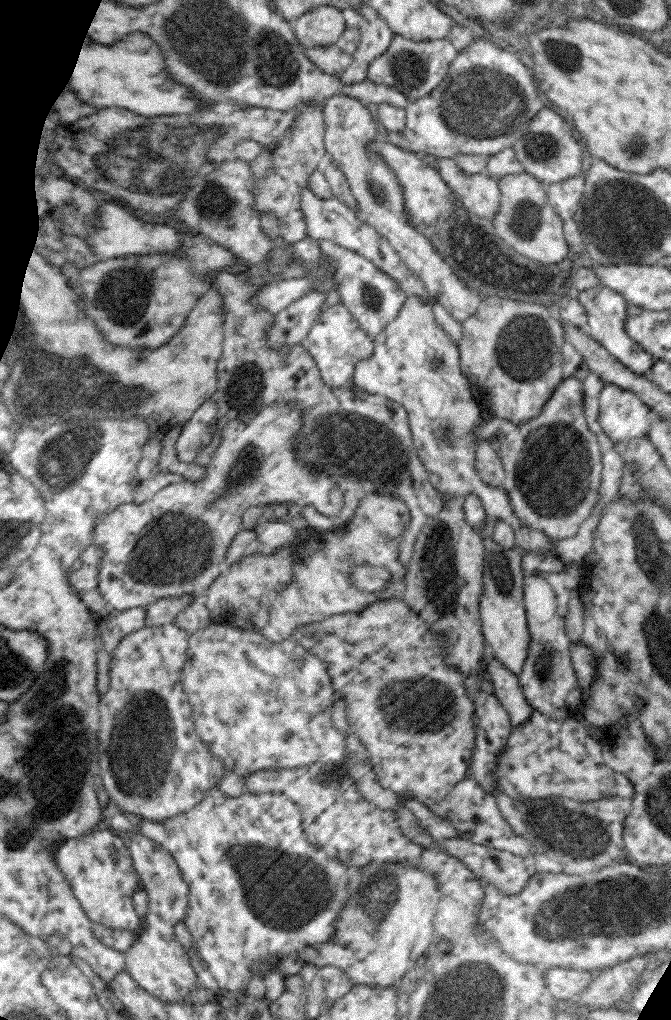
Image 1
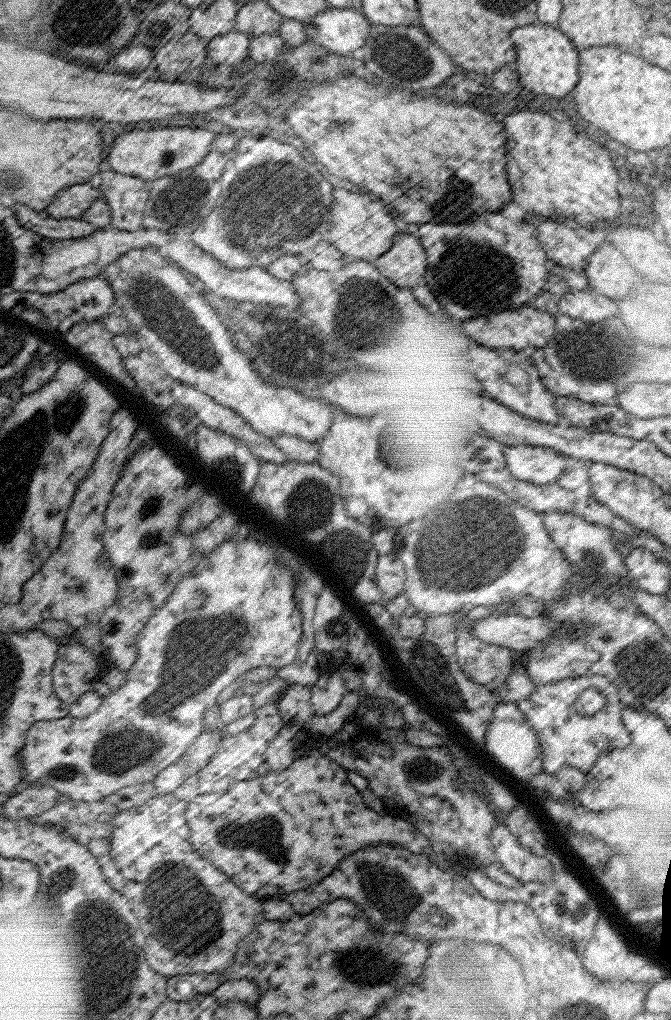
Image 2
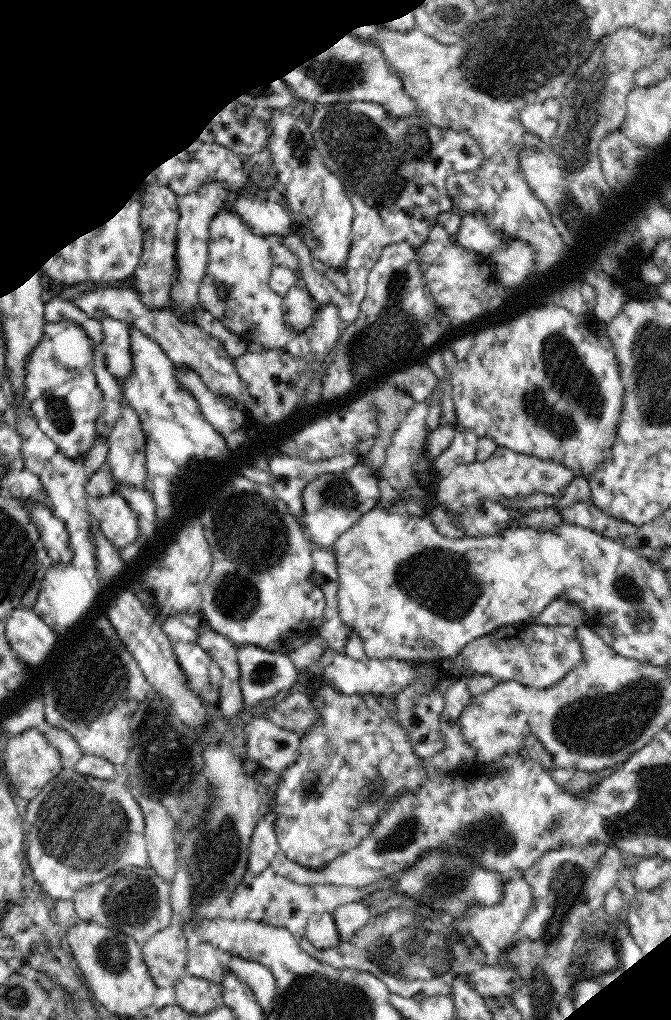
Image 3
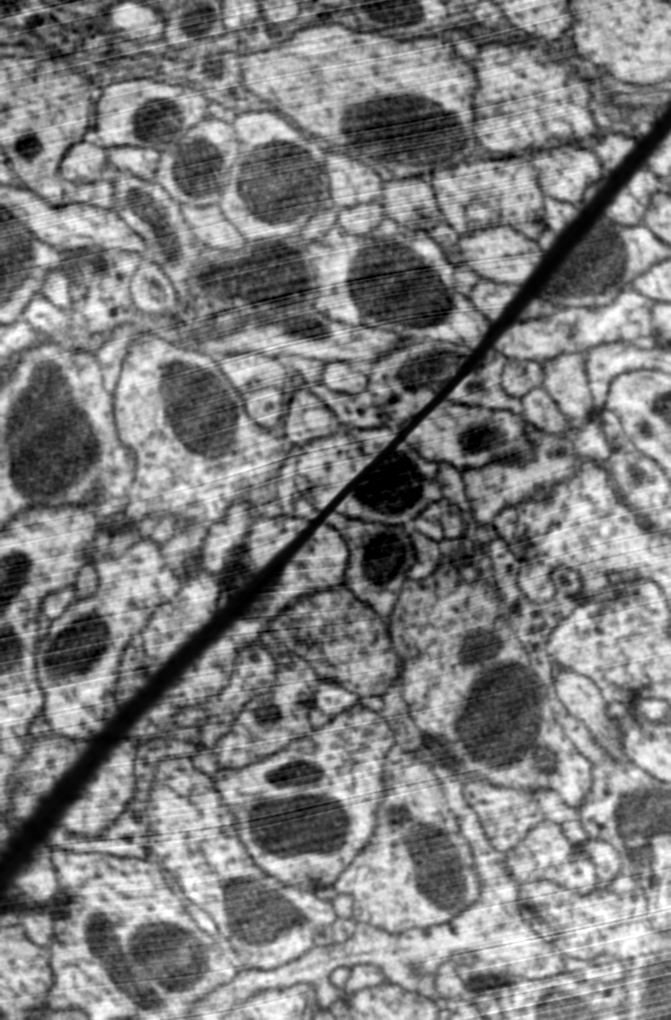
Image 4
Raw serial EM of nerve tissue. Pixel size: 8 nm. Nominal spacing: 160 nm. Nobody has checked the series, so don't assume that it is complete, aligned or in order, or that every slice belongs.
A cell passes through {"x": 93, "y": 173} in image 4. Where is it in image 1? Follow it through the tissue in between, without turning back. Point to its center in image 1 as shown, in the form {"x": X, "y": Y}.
{"x": 324, "y": 26}

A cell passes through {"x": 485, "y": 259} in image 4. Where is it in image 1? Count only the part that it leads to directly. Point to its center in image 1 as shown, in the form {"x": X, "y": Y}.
{"x": 652, "y": 288}

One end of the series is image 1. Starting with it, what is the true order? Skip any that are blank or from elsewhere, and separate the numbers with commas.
1, 2, 3, 4

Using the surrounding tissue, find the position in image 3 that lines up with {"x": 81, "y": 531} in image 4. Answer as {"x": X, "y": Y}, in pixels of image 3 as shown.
{"x": 490, "y": 790}

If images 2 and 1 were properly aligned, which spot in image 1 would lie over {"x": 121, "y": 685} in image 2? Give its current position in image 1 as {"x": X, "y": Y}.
{"x": 185, "y": 478}

